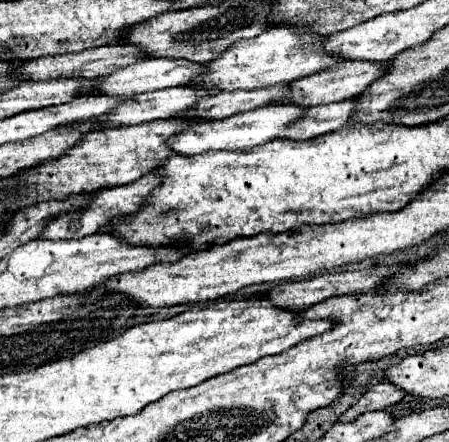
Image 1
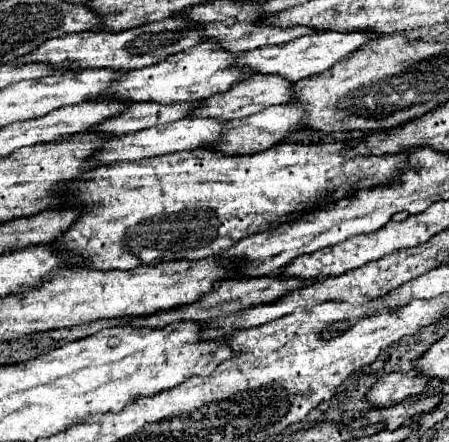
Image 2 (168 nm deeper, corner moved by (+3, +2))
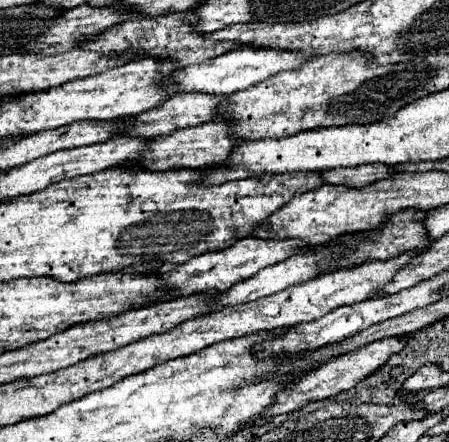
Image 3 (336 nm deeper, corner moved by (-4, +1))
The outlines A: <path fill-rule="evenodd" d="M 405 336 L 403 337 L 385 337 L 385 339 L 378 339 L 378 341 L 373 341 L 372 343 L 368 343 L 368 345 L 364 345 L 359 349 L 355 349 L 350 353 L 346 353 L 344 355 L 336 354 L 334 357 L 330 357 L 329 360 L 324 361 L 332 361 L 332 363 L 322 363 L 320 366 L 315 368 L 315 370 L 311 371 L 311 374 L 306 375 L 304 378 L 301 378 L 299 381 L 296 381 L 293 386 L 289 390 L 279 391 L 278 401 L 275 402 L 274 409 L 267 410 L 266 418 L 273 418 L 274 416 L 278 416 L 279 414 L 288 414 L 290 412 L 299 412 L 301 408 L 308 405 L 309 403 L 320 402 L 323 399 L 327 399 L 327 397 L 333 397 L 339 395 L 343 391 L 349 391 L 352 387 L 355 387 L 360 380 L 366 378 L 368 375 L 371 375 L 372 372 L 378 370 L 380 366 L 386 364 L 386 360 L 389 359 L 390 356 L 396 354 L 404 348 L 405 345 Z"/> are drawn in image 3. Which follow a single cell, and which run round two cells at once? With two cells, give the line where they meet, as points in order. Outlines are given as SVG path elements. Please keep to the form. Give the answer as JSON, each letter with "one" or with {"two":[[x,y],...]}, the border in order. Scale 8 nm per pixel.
{"A":"one"}

